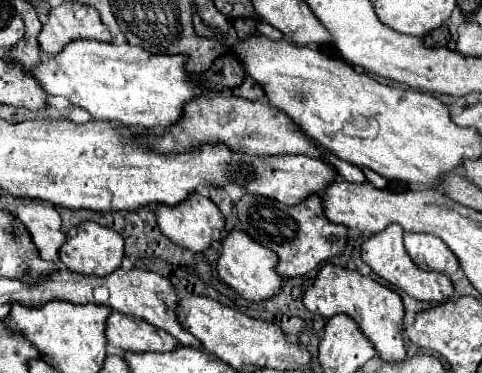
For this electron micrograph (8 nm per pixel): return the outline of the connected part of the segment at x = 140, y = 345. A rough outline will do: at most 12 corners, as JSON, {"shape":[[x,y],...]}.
{"shape":[[112,313],[108,345],[120,351],[174,351],[166,331]]}

